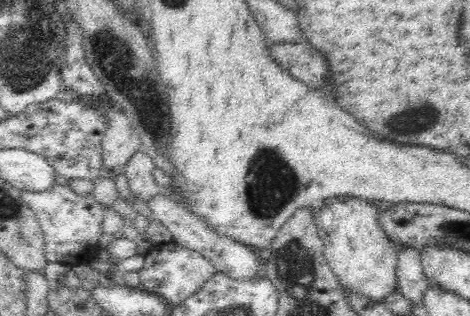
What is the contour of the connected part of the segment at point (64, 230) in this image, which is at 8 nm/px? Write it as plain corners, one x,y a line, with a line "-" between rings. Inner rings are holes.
56,184
54,188
44,192
22,192
23,203
29,207
38,218
44,236
45,253
49,262
63,263
65,265
85,265
97,256
100,249
97,245
102,234
102,221
104,210
97,203
92,194
78,196
69,185

